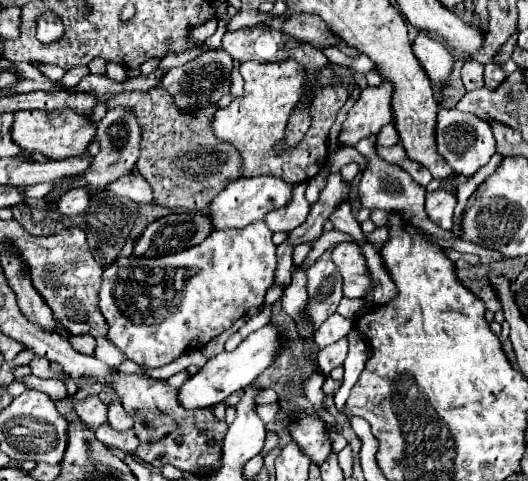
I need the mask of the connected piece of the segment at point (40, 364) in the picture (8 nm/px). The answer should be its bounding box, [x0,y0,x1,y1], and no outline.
[28,356,56,378]

